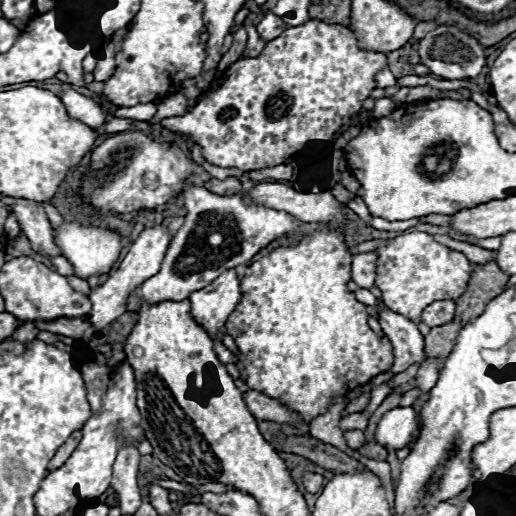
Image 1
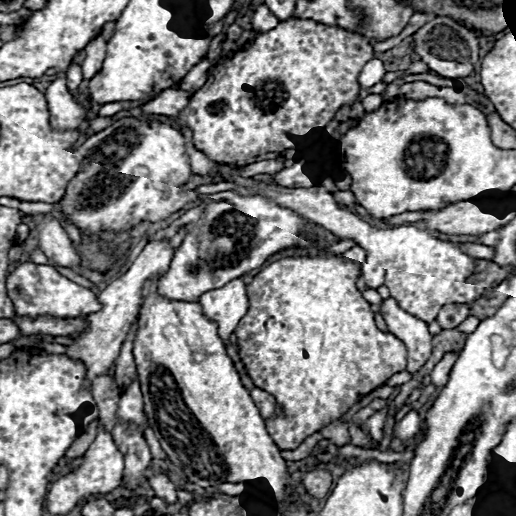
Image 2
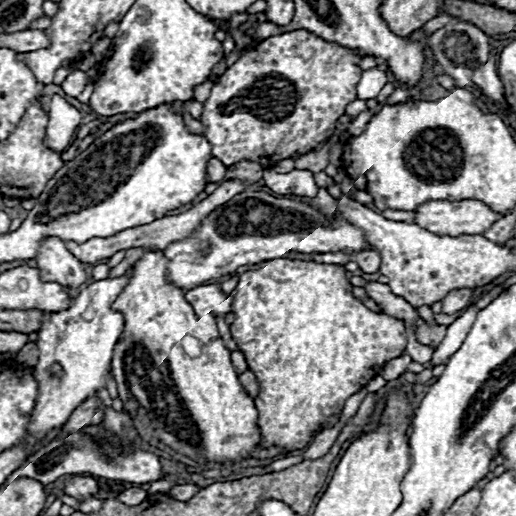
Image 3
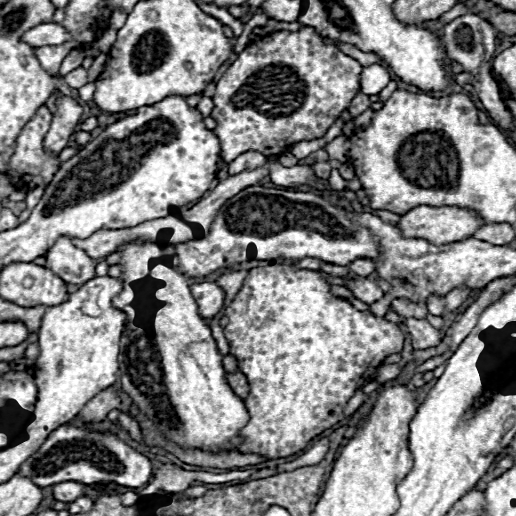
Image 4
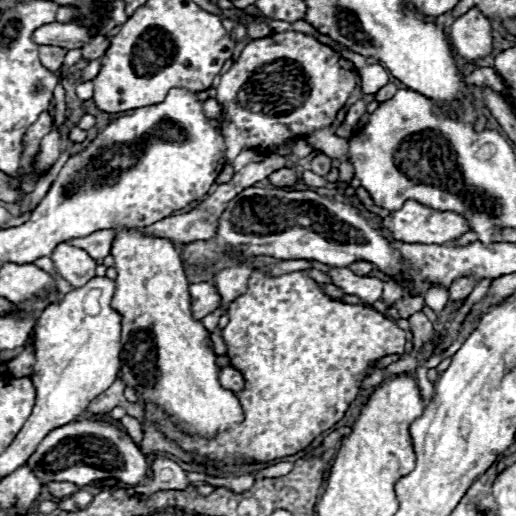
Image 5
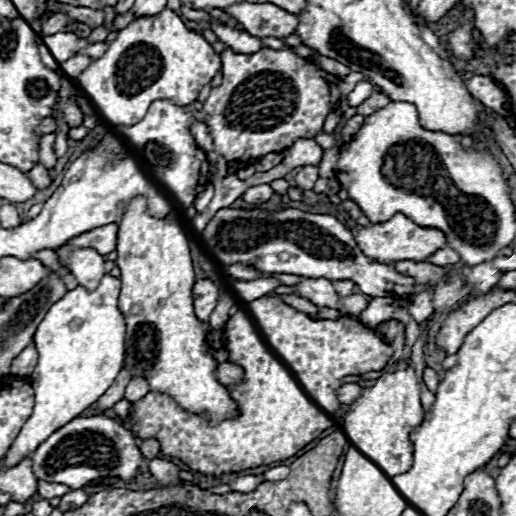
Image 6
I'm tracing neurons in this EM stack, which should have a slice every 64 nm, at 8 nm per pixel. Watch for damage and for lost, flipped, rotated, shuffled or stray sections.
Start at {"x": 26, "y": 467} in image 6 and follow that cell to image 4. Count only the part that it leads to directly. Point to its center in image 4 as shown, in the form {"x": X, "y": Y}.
{"x": 16, "y": 500}

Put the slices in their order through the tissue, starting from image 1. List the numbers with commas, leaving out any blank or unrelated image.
1, 2, 3, 4, 5, 6

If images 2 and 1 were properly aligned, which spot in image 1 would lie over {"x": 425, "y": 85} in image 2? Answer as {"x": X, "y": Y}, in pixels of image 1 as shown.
{"x": 435, "y": 89}

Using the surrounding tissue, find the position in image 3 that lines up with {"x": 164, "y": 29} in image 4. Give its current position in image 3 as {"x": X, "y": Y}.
{"x": 159, "y": 34}

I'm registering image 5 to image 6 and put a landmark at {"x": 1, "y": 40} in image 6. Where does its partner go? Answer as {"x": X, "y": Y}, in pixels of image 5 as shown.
{"x": 3, "y": 37}

